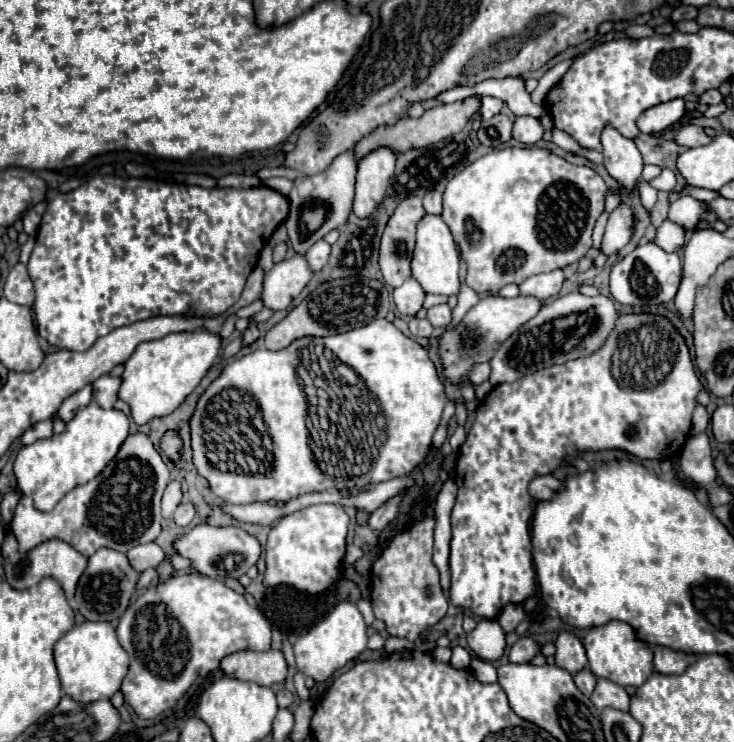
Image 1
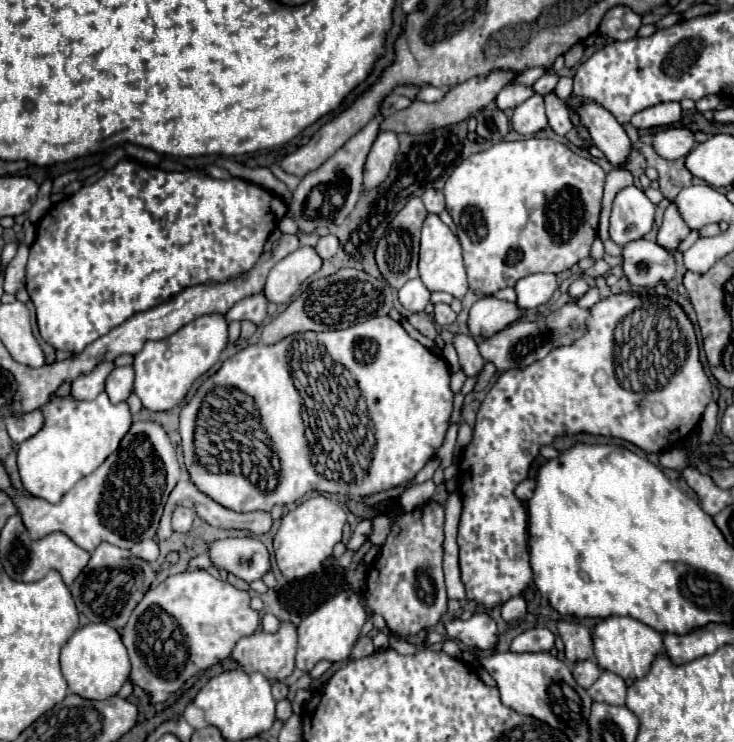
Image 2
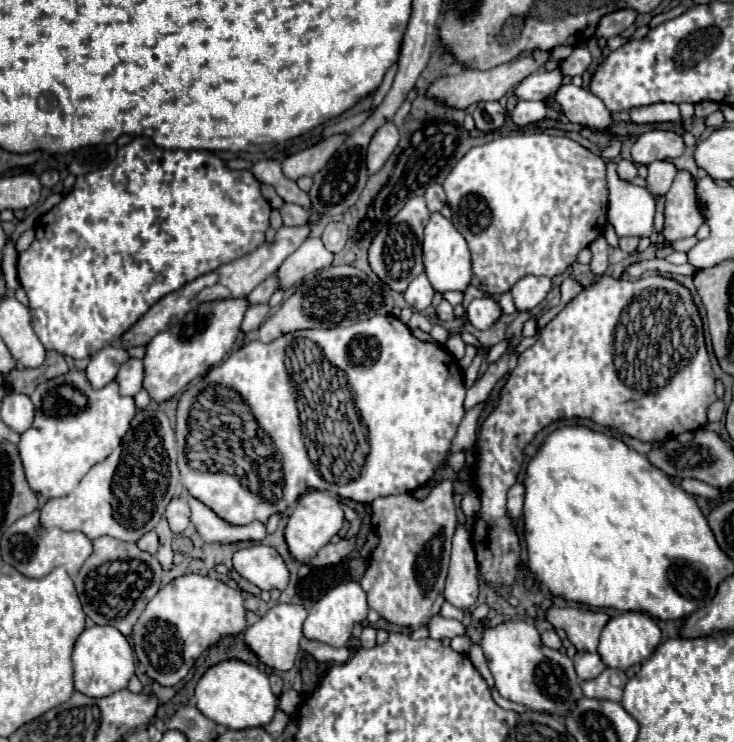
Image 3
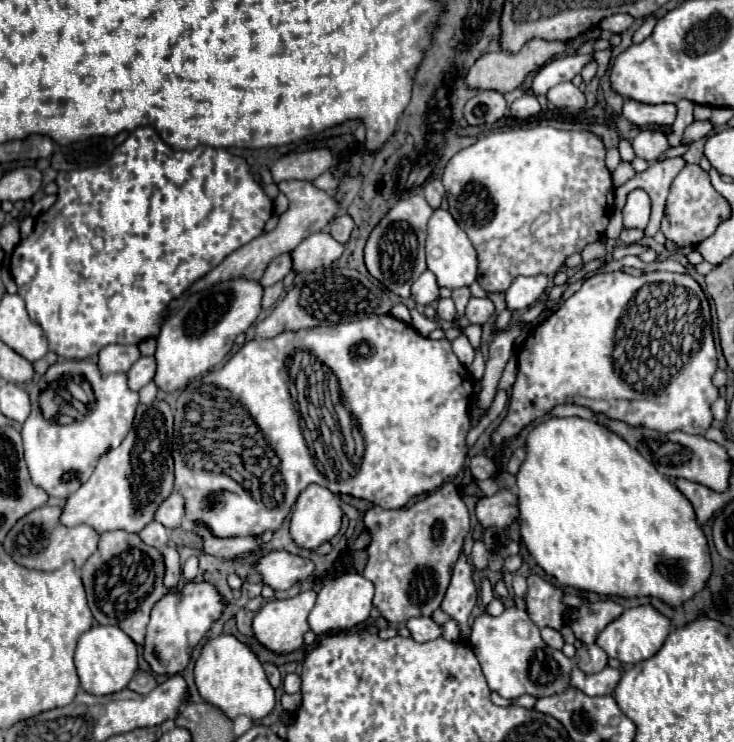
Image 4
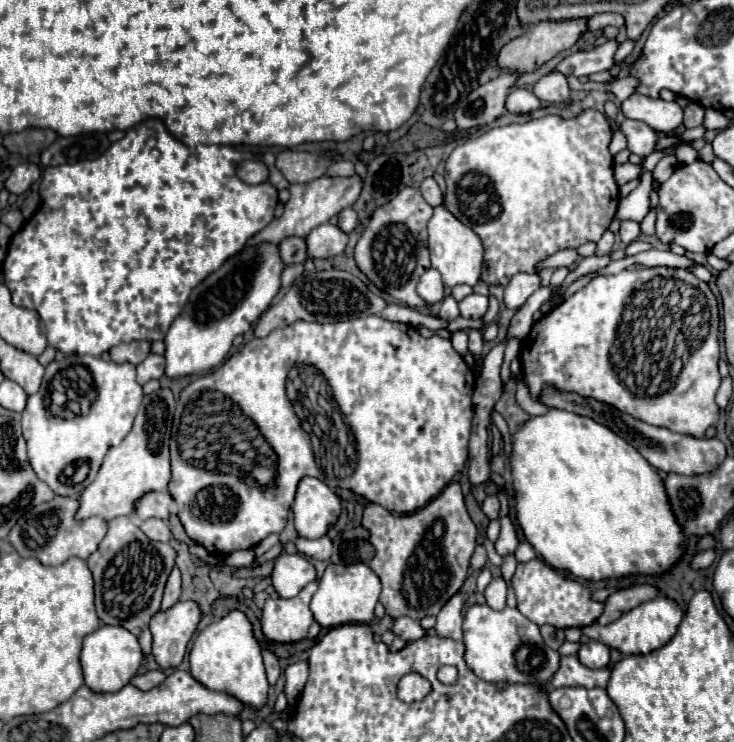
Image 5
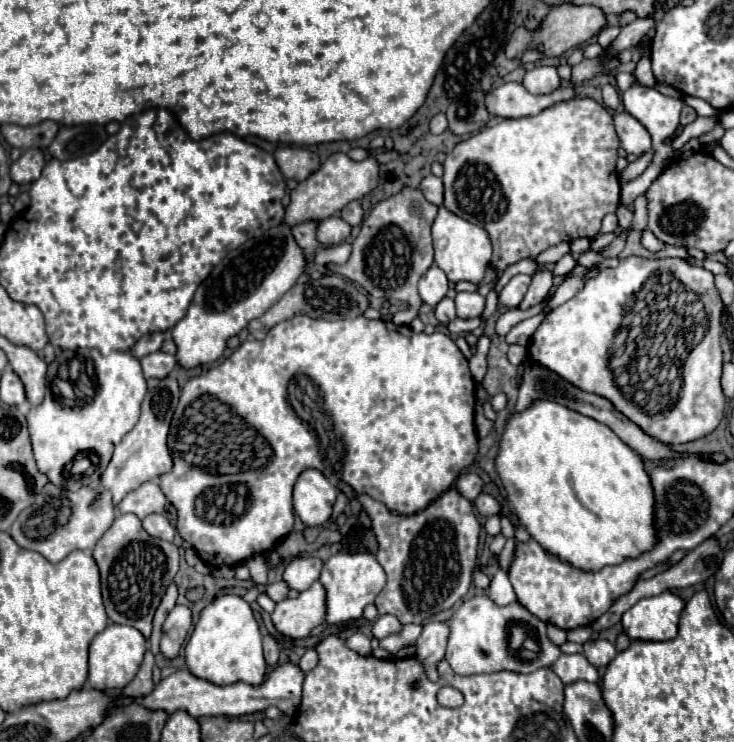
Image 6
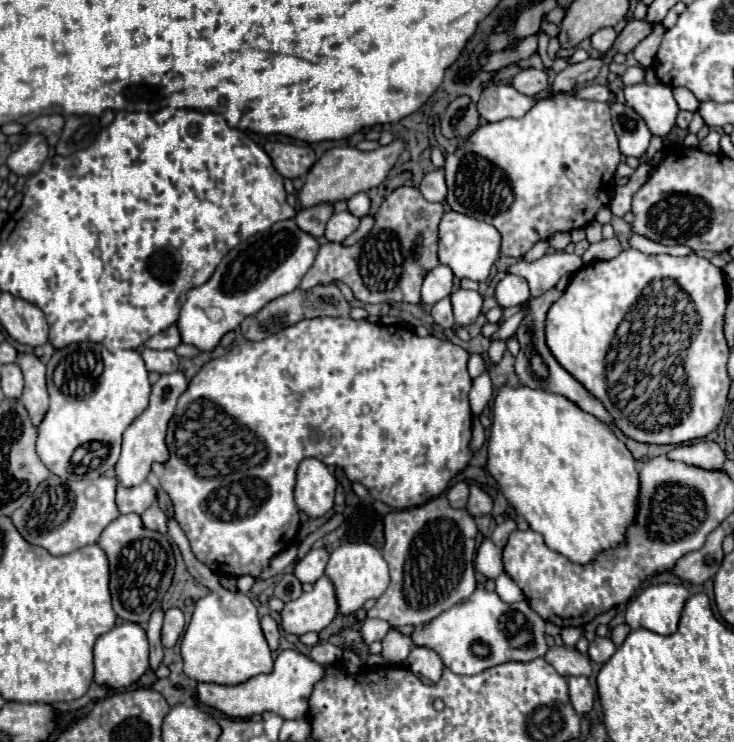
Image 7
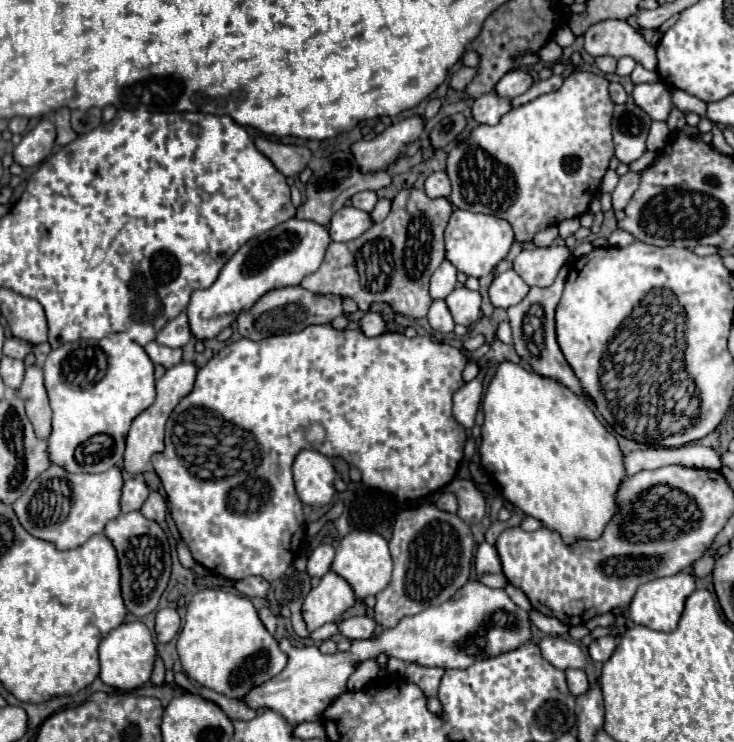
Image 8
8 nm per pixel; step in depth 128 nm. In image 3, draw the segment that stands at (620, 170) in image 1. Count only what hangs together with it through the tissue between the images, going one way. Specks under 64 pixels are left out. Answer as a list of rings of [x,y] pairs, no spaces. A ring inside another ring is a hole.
[[[562,84],[556,90],[554,98],[570,122],[596,130],[604,130],[612,124],[612,114],[604,106],[604,102],[584,88],[578,88],[574,84]]]

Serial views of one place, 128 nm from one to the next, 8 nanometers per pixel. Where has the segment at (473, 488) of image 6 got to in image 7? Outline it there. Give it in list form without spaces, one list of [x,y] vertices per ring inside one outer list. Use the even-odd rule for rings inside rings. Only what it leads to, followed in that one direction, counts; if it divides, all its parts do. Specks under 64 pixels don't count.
[[[456,482],[448,490],[446,498],[452,504],[452,508],[464,508],[466,506],[466,500],[468,500],[468,484],[466,482]]]

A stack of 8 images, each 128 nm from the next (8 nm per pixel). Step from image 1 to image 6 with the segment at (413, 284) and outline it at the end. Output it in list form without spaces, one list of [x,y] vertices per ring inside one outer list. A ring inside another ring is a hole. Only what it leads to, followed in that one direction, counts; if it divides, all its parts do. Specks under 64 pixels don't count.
[[[432,266],[420,278],[418,292],[420,292],[422,302],[426,302],[430,306],[436,306],[446,296],[446,292],[448,292],[448,278],[446,278],[446,274],[438,266]]]

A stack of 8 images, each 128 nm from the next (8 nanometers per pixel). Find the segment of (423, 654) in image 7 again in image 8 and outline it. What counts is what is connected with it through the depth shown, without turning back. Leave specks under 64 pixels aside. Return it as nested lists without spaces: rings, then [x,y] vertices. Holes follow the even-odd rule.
[[[408,664],[406,674],[404,674],[406,682],[414,682],[416,686],[420,686],[424,696],[428,698],[428,710],[438,716],[442,716],[442,704],[440,704],[436,692],[438,692],[442,674],[444,674],[442,668],[426,668],[426,666],[418,666],[418,664]]]

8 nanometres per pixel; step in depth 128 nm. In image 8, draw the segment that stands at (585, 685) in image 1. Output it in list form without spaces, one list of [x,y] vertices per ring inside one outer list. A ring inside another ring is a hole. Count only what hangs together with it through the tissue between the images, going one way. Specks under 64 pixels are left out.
[[[602,636],[590,644],[590,656],[596,662],[606,662],[612,656],[614,648],[616,648],[616,638],[614,636]]]

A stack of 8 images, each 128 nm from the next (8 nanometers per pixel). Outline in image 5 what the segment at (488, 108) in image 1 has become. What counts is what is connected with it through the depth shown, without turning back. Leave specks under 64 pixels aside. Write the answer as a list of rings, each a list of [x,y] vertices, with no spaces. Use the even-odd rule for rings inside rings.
[[[612,38],[612,40],[606,40],[602,46],[598,48],[592,48],[590,52],[574,52],[570,56],[566,56],[564,60],[558,62],[556,70],[562,72],[564,76],[588,76],[588,74],[594,74],[594,72],[602,72],[602,70],[608,70],[614,66],[614,54],[618,50],[618,42]]]

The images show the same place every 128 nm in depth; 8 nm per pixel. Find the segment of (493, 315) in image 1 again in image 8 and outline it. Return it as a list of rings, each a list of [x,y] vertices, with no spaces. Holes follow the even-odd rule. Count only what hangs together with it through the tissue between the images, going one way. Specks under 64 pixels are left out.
[[[466,286],[454,288],[446,296],[446,304],[456,324],[472,326],[480,318],[480,294],[468,290]]]

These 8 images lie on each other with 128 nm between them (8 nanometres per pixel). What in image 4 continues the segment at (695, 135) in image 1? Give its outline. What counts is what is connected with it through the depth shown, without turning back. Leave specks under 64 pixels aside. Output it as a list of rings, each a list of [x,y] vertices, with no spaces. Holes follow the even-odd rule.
[[[640,130],[632,140],[632,148],[634,148],[638,158],[654,162],[670,146],[668,146],[668,140],[662,132],[658,132],[658,130]]]

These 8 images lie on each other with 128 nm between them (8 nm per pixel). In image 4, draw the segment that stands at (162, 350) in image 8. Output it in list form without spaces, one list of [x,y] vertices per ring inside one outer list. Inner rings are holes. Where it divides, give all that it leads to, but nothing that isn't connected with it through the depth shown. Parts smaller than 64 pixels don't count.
[[[142,356],[128,370],[128,386],[138,392],[142,386],[146,386],[154,378],[154,374],[156,374],[156,360],[148,358],[148,356]]]

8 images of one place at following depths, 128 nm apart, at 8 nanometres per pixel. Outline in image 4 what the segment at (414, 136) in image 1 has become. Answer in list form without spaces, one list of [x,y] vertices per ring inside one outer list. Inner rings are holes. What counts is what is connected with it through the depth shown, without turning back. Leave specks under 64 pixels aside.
[[[532,38],[528,44],[524,44],[524,48],[518,54],[510,54],[510,52],[504,52],[504,50],[484,54],[480,60],[476,60],[476,64],[466,74],[466,84],[470,88],[498,90],[498,92],[506,94],[506,92],[518,88],[530,72],[538,72],[548,60],[564,54],[564,50],[566,50],[566,42],[548,42],[548,40]]]

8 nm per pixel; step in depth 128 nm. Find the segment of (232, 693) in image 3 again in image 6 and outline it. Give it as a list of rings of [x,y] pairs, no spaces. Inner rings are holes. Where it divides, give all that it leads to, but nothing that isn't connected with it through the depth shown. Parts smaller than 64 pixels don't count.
[[[226,594],[210,602],[190,634],[190,640],[184,648],[188,670],[212,684],[228,686],[234,682],[260,684],[266,676],[266,660],[262,652],[262,634],[250,604],[234,594]]]

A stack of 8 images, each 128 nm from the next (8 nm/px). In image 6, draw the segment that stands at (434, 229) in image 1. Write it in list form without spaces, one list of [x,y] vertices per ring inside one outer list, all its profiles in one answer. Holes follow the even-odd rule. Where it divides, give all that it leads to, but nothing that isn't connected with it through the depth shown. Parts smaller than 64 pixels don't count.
[[[440,206],[434,226],[432,226],[432,238],[434,238],[436,266],[446,272],[450,282],[468,280],[468,282],[478,284],[484,278],[484,272],[492,258],[492,242],[488,240],[488,232],[484,232],[484,228],[480,228],[480,226],[456,216],[454,212],[446,210],[444,206]]]

